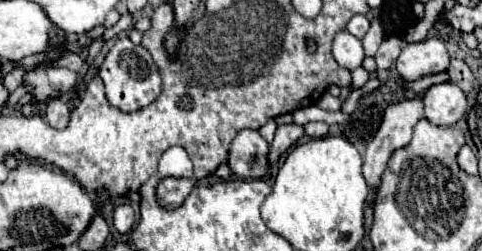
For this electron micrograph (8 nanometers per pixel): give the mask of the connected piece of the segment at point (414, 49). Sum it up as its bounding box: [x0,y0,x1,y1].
[396,39,448,81]

